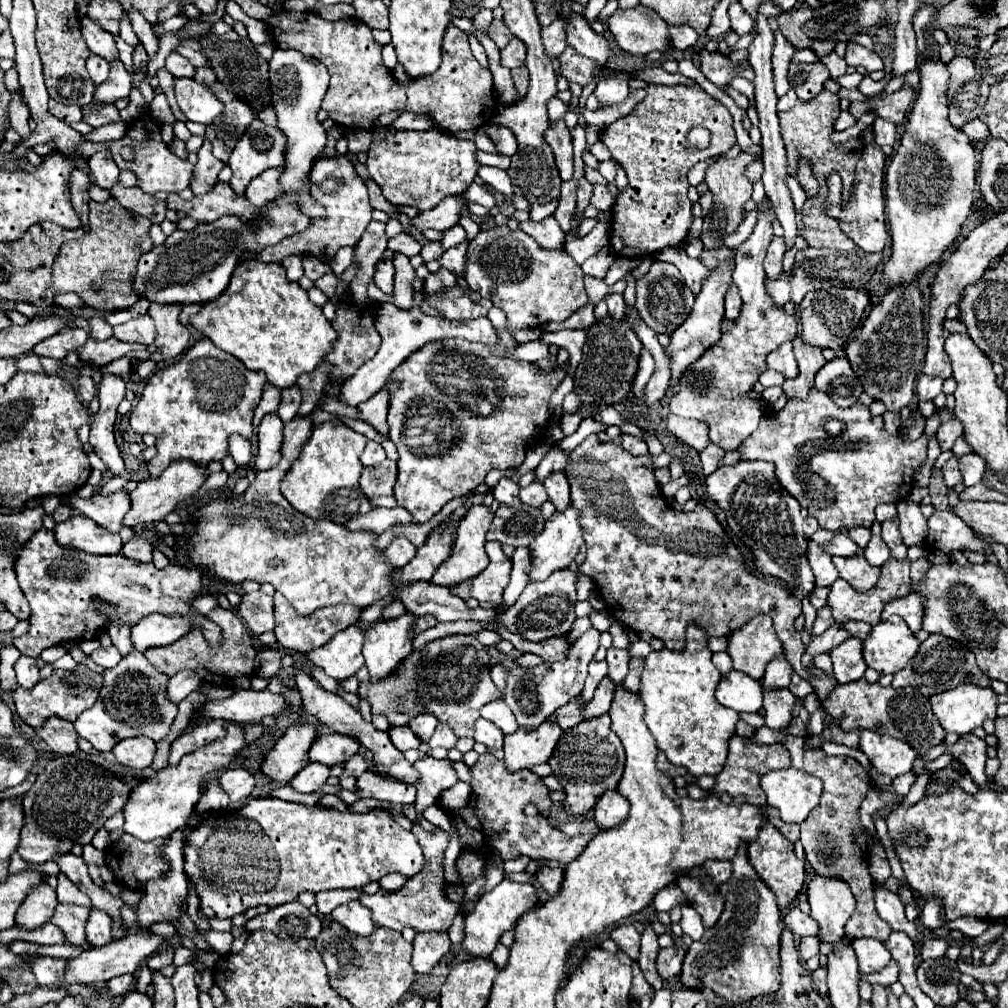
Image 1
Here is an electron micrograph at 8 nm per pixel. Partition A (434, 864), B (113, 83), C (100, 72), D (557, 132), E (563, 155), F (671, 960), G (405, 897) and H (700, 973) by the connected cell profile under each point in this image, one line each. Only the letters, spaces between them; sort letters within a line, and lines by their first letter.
A G
B
C
D E
F
H

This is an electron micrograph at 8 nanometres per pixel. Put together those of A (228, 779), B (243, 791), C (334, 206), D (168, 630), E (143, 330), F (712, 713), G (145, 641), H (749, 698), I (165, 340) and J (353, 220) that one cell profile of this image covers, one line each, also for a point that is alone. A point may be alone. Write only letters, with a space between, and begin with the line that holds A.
A B
C J
D G
E
F
H
I

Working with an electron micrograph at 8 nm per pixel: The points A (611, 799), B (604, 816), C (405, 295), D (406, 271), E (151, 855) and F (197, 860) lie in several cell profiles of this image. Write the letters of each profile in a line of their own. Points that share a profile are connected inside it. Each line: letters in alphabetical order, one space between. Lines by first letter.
A B
C D
E
F

